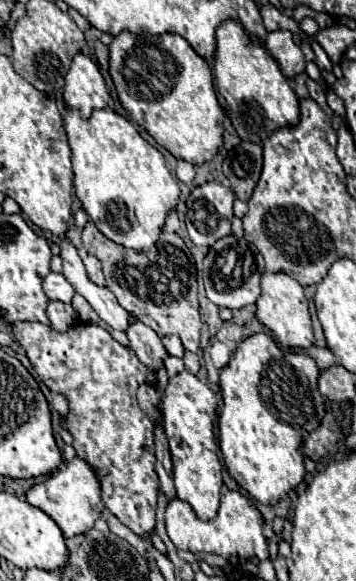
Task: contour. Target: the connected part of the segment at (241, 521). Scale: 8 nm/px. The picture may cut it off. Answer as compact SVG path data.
M228 489L226 493L222 493L218 515L212 521L202 521L200 517L194 517L194 509L190 509L186 501L172 499L166 507L166 529L172 543L182 551L216 553L232 563L244 563L244 561L258 563L268 559L268 541L262 533L264 517L252 505L252 501L244 497L240 491Z

